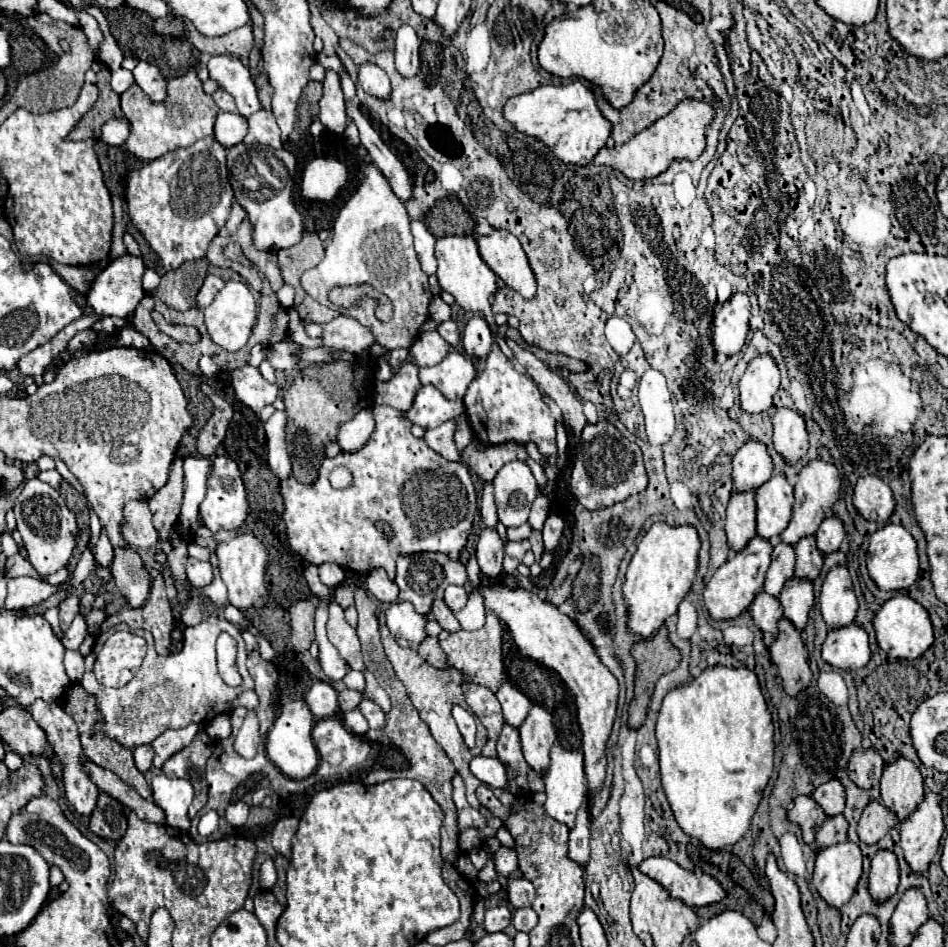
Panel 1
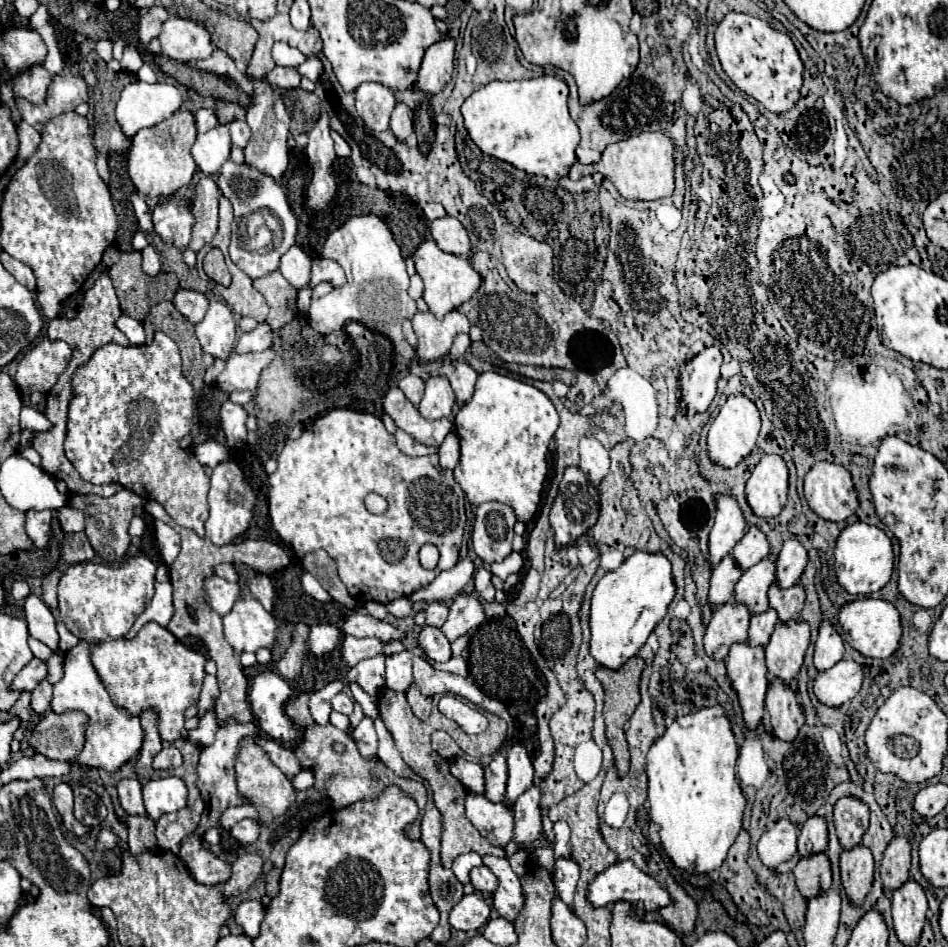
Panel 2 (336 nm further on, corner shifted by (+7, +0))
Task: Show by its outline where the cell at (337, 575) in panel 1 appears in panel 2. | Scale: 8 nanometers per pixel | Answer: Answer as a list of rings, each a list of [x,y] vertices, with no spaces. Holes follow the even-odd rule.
[[[302,571],[300,581],[302,581],[302,589],[304,589],[310,597],[314,597],[316,601],[330,601],[330,595],[324,591],[324,587],[322,587],[308,571]]]

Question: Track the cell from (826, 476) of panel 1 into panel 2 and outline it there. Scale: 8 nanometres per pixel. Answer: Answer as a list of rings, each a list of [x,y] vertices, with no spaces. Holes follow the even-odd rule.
[[[768,553],[764,561],[758,561],[746,569],[736,585],[736,601],[748,605],[750,613],[762,613],[768,609],[768,587],[776,579],[776,553]]]

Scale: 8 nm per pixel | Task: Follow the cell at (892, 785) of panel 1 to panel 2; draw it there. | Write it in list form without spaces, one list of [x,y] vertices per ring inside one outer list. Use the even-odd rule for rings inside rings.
[[[894,835],[894,839],[888,843],[882,863],[880,863],[880,875],[884,881],[884,891],[892,893],[898,889],[910,875],[910,843],[906,837]]]

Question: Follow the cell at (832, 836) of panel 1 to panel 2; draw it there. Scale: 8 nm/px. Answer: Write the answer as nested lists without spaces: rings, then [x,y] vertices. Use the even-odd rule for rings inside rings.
[[[812,853],[812,857],[800,857],[796,867],[796,885],[800,893],[810,899],[830,889],[832,885],[832,871],[830,871],[830,859],[826,853]]]

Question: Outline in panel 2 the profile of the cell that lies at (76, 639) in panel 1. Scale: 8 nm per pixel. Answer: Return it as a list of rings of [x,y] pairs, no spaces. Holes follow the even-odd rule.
[[[32,659],[20,673],[18,677],[14,679],[12,687],[14,689],[20,689],[20,691],[32,691],[42,679],[46,679],[48,675],[48,665],[42,661],[42,659]]]

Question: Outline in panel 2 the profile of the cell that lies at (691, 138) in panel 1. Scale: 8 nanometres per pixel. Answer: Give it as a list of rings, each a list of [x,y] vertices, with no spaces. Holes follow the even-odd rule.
[[[640,133],[604,149],[594,171],[608,177],[624,199],[660,199],[674,191],[674,141],[664,133]]]

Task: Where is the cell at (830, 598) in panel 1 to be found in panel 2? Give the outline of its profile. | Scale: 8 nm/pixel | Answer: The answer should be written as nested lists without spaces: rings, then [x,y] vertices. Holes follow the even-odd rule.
[[[822,619],[818,639],[814,643],[814,665],[818,671],[830,669],[834,663],[838,663],[844,655],[842,637],[834,629],[834,625],[828,619]]]

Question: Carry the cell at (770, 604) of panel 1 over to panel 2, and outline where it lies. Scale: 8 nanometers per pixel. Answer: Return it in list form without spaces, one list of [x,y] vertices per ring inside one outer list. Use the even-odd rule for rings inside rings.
[[[748,643],[732,645],[726,657],[728,677],[738,691],[738,699],[744,711],[744,721],[754,729],[764,713],[764,697],[768,689],[768,669],[764,661],[764,647],[752,647]]]

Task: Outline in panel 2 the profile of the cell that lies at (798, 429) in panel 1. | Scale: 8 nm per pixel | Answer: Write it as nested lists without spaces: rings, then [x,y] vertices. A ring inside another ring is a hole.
[[[762,455],[760,463],[754,467],[746,483],[746,497],[756,515],[776,517],[784,509],[788,495],[788,477],[788,465],[780,455]]]

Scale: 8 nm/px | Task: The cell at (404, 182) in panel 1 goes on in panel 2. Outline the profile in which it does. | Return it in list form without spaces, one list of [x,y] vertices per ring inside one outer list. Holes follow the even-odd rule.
[[[308,57],[302,65],[298,65],[298,71],[302,77],[310,77],[316,83],[316,81],[320,81],[324,67],[322,67],[322,61],[318,57]]]

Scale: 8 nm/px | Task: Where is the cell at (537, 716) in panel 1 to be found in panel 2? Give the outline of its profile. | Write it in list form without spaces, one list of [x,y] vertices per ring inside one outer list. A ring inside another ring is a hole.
[[[530,785],[514,803],[514,839],[528,843],[540,837],[540,787]]]

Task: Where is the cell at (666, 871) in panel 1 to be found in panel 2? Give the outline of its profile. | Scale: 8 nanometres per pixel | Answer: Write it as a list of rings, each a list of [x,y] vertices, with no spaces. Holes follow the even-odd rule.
[[[618,861],[614,865],[610,865],[606,871],[596,875],[596,879],[588,887],[588,901],[594,907],[604,907],[610,903],[628,901],[634,907],[636,915],[644,917],[648,911],[672,905],[672,895],[664,889],[664,885],[660,885],[660,881],[656,881],[656,877],[640,871],[632,861]]]

